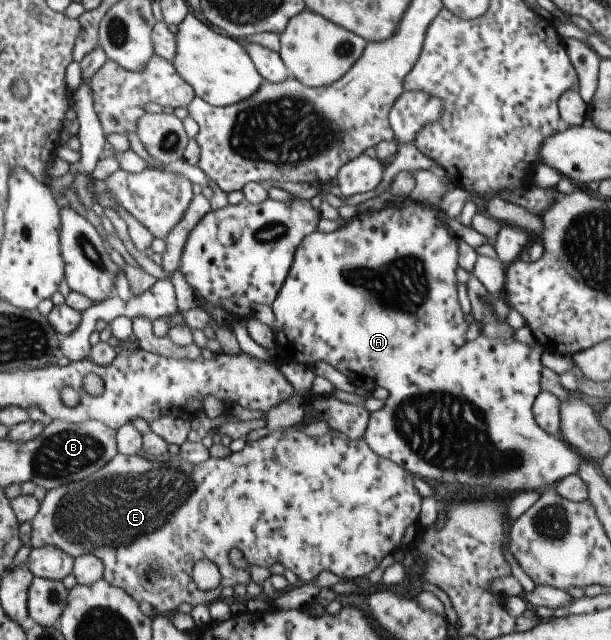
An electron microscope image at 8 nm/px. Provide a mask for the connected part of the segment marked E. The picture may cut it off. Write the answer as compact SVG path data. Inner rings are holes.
M298 429L268 432L268 435L262 437L260 441L247 440L241 451L230 452L227 457L222 457L222 459L209 457L204 463L198 463L198 465L192 465L192 463L184 461L178 455L168 462L157 463L156 461L147 461L137 454L125 456L121 453L116 453L104 467L101 467L87 478L47 490L44 494L44 499L39 502L36 515L29 521L31 527L30 547L31 549L42 546L59 547L72 558L88 554L98 557L104 567L102 578L106 583L112 583L114 587L120 587L124 593L128 593L138 604L142 603L142 601L149 603L159 615L168 615L172 611L177 611L180 603L188 603L192 608L200 604L208 605L221 599L221 591L224 587L241 590L246 586L251 581L250 575L246 568L237 569L230 564L228 560L228 551L230 549L238 549L248 565L269 568L273 563L280 563L284 569L292 571L296 575L298 582L302 584L314 581L320 571L330 571L340 579L358 583L370 571L373 571L386 555L391 555L399 550L404 529L413 523L417 524L421 497L414 488L412 478L411 473L408 473L403 467L398 467L393 461L372 453L368 449L368 445L364 443L364 439L346 439L346 437L334 435L332 431L316 437L308 436L302 431L298 431ZM202 560L214 563L221 575L218 587L214 587L212 591L198 589L194 585L192 577L190 577L195 563Z

